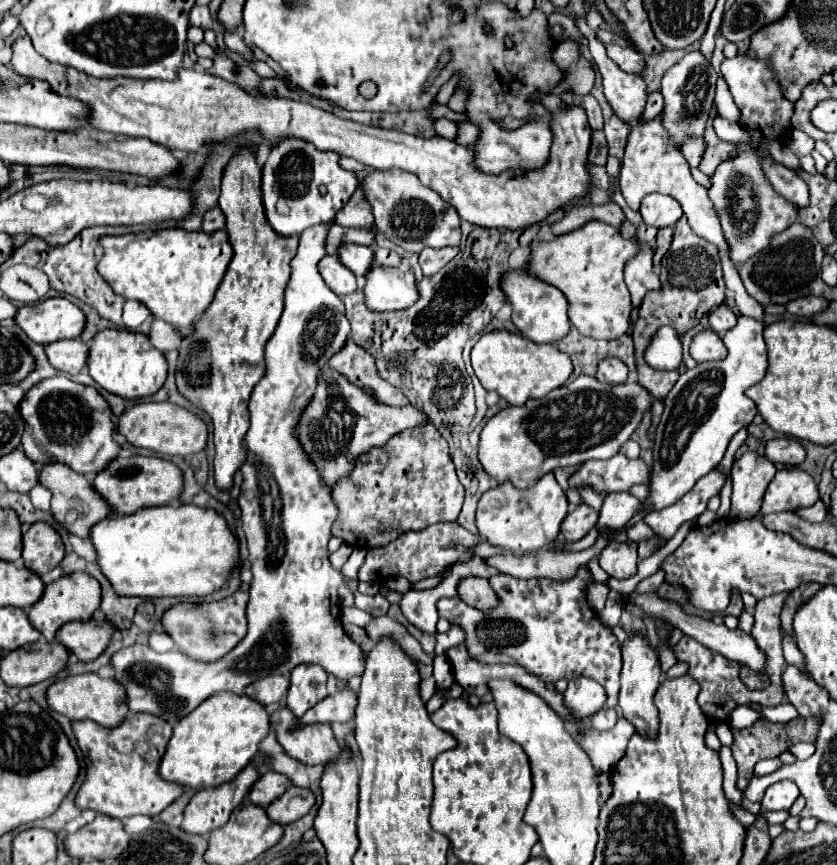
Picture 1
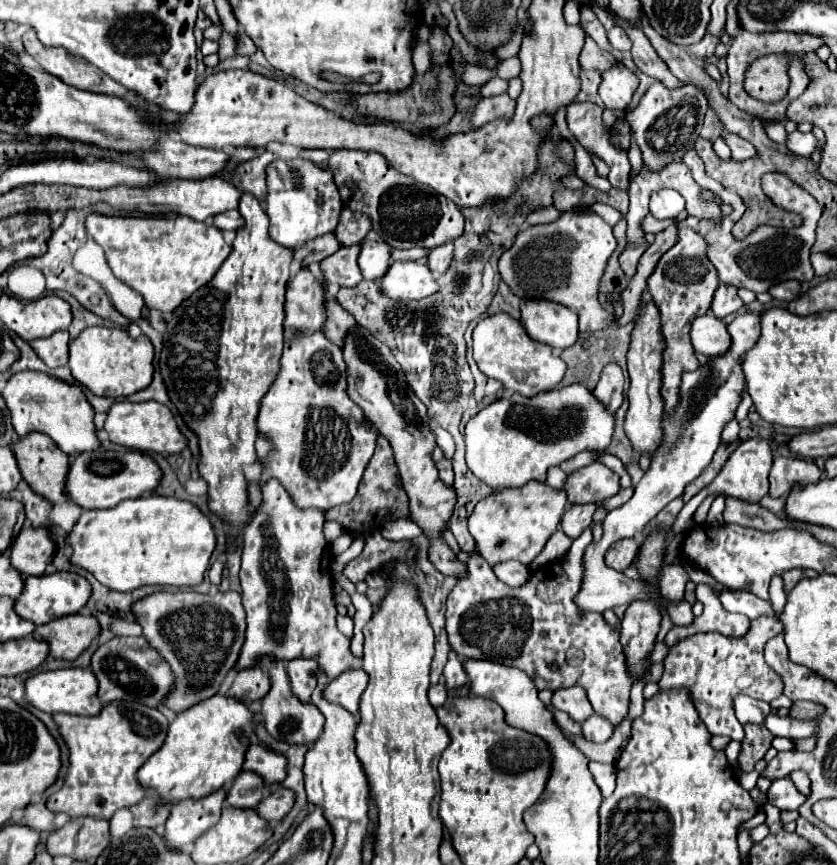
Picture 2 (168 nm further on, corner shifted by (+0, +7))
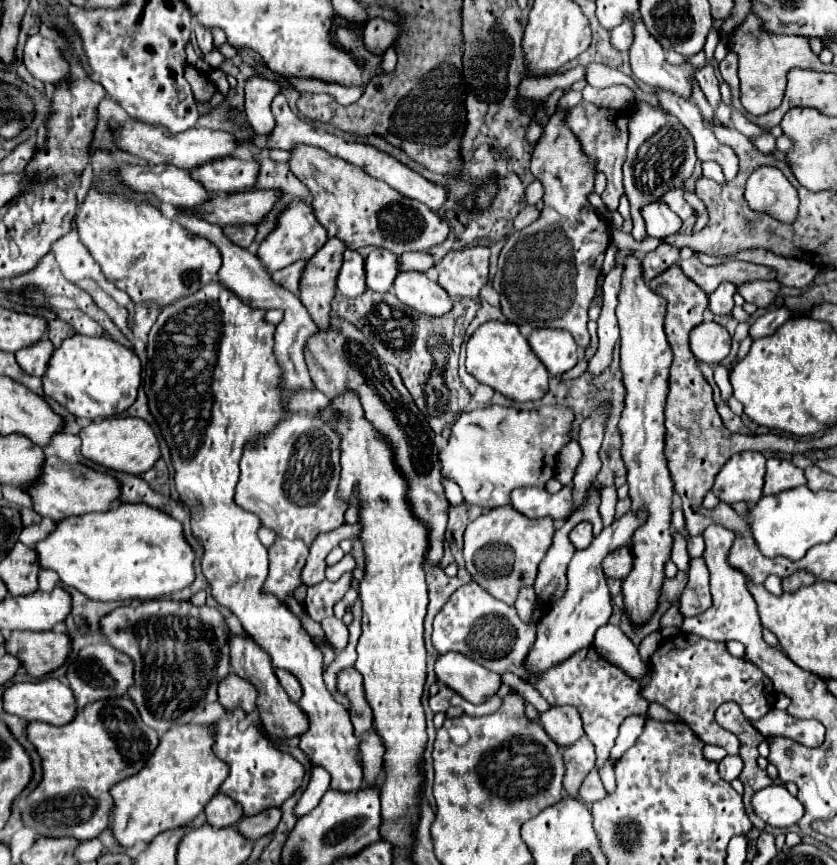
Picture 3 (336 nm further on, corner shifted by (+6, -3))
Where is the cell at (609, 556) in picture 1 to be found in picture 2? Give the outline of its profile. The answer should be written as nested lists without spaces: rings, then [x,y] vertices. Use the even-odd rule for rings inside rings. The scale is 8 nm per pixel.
[[[632,538],[620,540],[612,544],[610,550],[606,552],[606,564],[618,572],[624,572],[628,566],[634,564],[636,556],[638,556],[638,542]]]

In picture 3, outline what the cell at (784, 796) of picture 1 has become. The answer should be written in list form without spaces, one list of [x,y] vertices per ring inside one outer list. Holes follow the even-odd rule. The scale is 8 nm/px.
[[[772,784],[768,788],[758,790],[752,798],[752,808],[766,824],[776,828],[790,828],[804,814],[804,808],[798,798],[792,796],[780,784]]]

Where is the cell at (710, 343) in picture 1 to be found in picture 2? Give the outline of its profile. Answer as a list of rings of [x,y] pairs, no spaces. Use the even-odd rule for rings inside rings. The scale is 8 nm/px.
[[[712,314],[698,316],[692,322],[692,346],[698,354],[708,358],[720,356],[730,348],[732,340],[728,338],[726,324]]]

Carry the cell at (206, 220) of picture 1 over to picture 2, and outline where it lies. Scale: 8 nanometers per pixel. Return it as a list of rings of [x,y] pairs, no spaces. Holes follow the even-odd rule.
[[[228,210],[228,212],[222,212],[214,218],[214,226],[220,228],[220,230],[240,230],[240,226],[244,226],[244,218],[240,216],[238,210]]]

